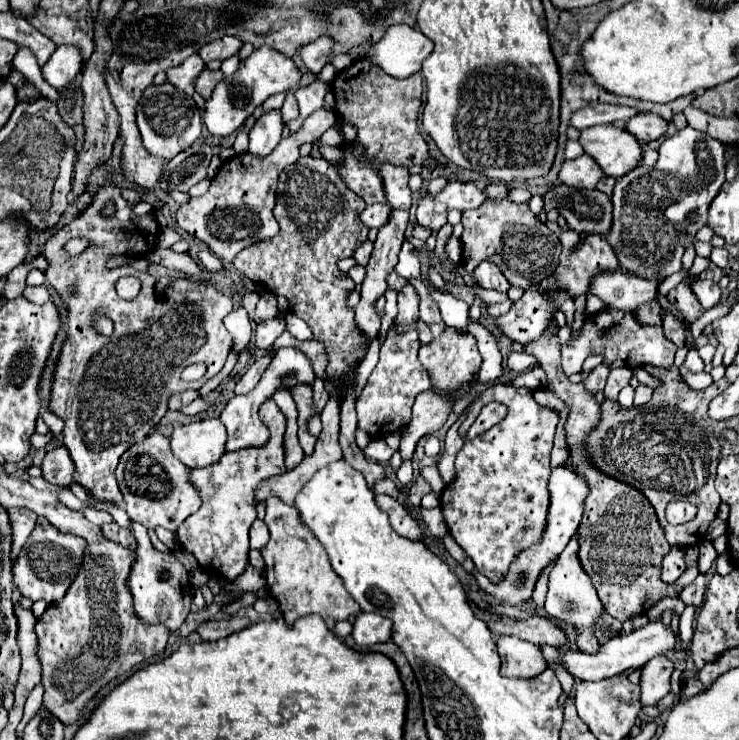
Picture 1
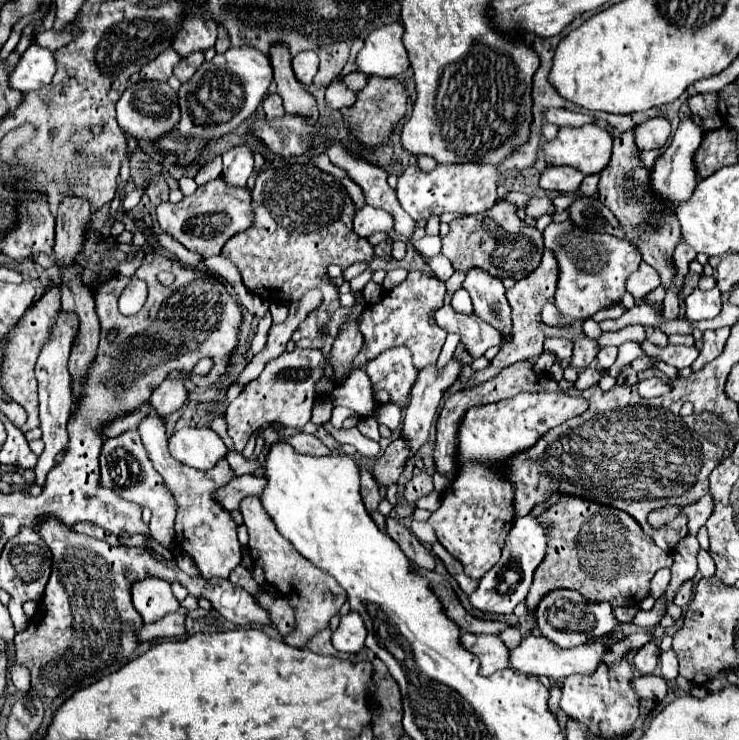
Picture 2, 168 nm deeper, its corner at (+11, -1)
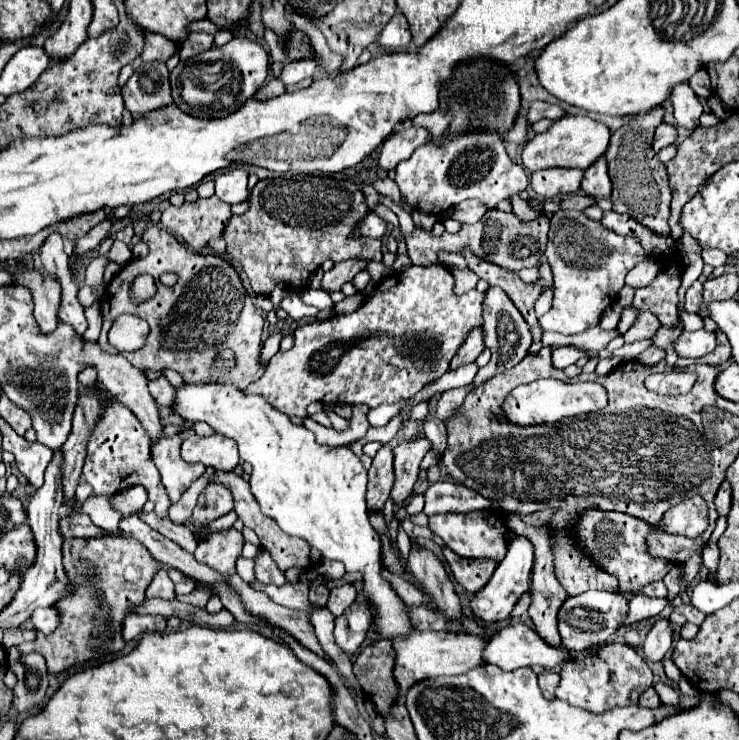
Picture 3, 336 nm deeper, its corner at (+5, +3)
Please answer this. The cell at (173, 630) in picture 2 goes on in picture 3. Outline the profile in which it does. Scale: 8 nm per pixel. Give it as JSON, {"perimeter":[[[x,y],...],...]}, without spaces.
{"perimeter":[[[126,615],[126,621],[122,623],[122,637],[124,641],[132,641],[142,633],[148,631],[164,631],[166,629],[166,617],[162,615]]]}

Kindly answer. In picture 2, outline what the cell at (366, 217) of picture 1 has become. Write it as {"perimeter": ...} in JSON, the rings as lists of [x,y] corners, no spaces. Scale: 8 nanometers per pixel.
{"perimeter":[[[370,205],[358,209],[356,217],[354,217],[354,231],[360,237],[370,237],[380,231],[390,233],[392,225],[394,225],[394,221],[392,221],[390,213],[384,213],[382,209],[374,209]]]}

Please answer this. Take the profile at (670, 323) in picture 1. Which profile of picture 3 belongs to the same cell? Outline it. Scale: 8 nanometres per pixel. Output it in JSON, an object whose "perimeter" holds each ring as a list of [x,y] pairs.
{"perimeter":[[[640,313],[636,317],[636,321],[632,323],[632,327],[624,333],[624,339],[626,339],[626,343],[640,341],[640,339],[650,339],[656,333],[658,327],[660,327],[660,321],[652,313]]]}

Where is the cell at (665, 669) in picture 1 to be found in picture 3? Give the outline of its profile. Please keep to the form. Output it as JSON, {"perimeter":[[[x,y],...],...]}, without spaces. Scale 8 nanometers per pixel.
{"perimeter":[[[658,619],[644,639],[644,645],[642,645],[644,657],[648,661],[662,661],[662,657],[668,653],[672,645],[672,633],[674,629],[670,625],[670,619]]]}

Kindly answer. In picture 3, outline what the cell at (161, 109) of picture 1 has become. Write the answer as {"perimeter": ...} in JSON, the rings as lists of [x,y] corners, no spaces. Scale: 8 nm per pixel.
{"perimeter":[[[164,61],[140,63],[128,83],[122,87],[126,109],[132,115],[144,115],[152,109],[160,109],[172,103],[168,69]]]}

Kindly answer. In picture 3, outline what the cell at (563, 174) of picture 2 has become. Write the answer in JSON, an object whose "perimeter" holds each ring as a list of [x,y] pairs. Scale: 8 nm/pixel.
{"perimeter":[[[542,169],[532,173],[530,185],[534,193],[542,199],[552,199],[556,195],[574,193],[580,189],[584,171],[582,169]]]}

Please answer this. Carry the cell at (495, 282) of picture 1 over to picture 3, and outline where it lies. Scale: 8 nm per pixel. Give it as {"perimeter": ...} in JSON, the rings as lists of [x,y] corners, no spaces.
{"perimeter":[[[490,287],[484,299],[484,327],[482,327],[482,335],[484,335],[484,345],[492,351],[492,359],[486,367],[482,367],[476,377],[472,379],[472,387],[482,385],[484,381],[488,381],[490,377],[518,365],[530,345],[532,345],[532,333],[528,329],[528,323],[524,321],[524,317],[520,315],[520,311],[514,307],[514,303],[508,299],[508,295],[500,289],[500,287]]]}

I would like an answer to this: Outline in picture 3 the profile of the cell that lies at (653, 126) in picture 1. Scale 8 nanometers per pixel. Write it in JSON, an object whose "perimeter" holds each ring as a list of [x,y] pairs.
{"perimeter":[[[662,123],[658,129],[656,129],[656,135],[654,135],[654,143],[652,143],[652,149],[658,153],[660,149],[672,145],[676,141],[676,127],[670,125],[670,123]]]}

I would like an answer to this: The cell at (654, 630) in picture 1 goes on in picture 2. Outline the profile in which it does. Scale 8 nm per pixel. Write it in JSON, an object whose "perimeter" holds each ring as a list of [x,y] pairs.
{"perimeter":[[[528,635],[522,639],[522,643],[510,651],[510,665],[512,669],[520,671],[520,673],[528,673],[528,675],[536,675],[536,677],[550,677],[550,679],[564,679],[568,675],[588,675],[588,673],[596,673],[596,667],[600,665],[600,661],[604,661],[604,653],[608,653],[610,645],[604,641],[588,641],[580,647],[572,647],[572,649],[560,649],[558,645],[552,645],[552,641],[548,641],[546,637],[534,637]]]}

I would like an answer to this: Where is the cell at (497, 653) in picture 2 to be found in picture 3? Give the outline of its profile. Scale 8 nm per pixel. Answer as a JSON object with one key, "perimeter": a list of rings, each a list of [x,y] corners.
{"perimeter":[[[412,631],[408,637],[394,637],[394,679],[400,693],[406,693],[416,681],[432,679],[432,677],[448,677],[448,675],[462,675],[470,669],[482,665],[482,649],[486,641],[476,635],[468,633],[434,633],[434,631]]]}

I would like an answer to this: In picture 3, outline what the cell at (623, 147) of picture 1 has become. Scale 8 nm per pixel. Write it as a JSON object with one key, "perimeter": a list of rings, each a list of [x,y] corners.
{"perimeter":[[[564,115],[554,121],[548,131],[534,135],[534,139],[526,141],[522,149],[522,165],[534,173],[540,169],[553,167],[588,169],[600,155],[604,155],[610,141],[610,131],[604,123],[598,123],[586,115]]]}

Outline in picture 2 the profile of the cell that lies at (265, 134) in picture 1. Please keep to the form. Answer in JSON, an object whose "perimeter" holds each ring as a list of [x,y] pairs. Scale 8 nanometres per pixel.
{"perimeter":[[[238,145],[226,151],[222,159],[224,159],[222,175],[228,181],[228,185],[234,185],[234,187],[246,185],[254,169],[254,151],[248,145]]]}

